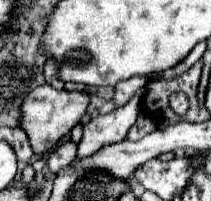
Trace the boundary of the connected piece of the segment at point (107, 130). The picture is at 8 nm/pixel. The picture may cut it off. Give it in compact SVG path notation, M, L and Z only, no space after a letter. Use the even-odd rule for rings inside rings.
M145 86L129 100L127 106L115 108L111 114L97 116L83 128L83 138L77 150L77 156L89 156L91 152L97 152L103 144L117 142L127 136L129 128L135 124L139 114L139 100L145 94Z

